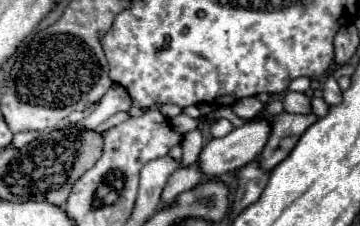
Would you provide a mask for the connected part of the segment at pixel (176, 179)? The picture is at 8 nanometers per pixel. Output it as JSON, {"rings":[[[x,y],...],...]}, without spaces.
{"rings":[[[198,164],[190,166],[190,168],[178,168],[170,180],[166,182],[164,190],[162,190],[162,208],[166,206],[172,206],[178,198],[178,194],[186,192],[186,190],[192,190],[196,184],[200,184],[202,180],[202,172],[198,170]]]}

